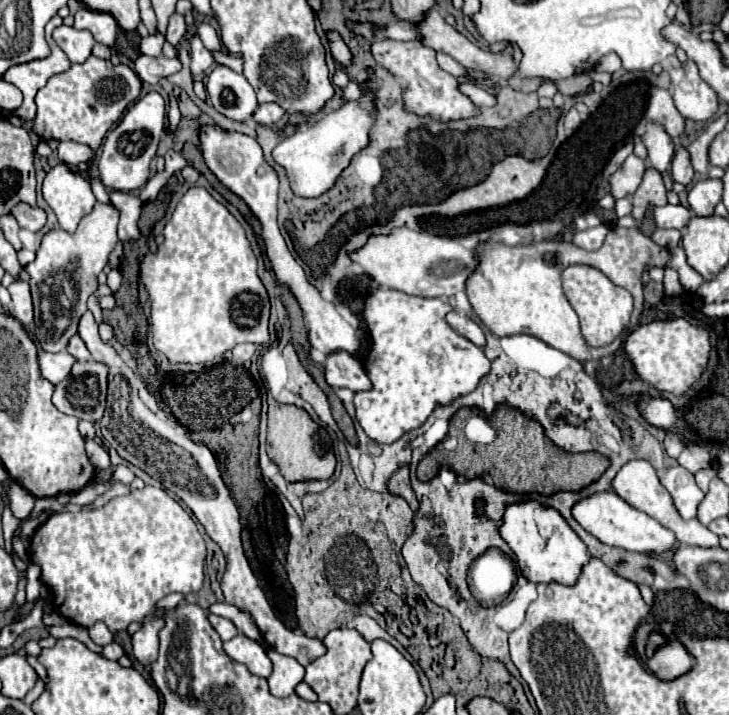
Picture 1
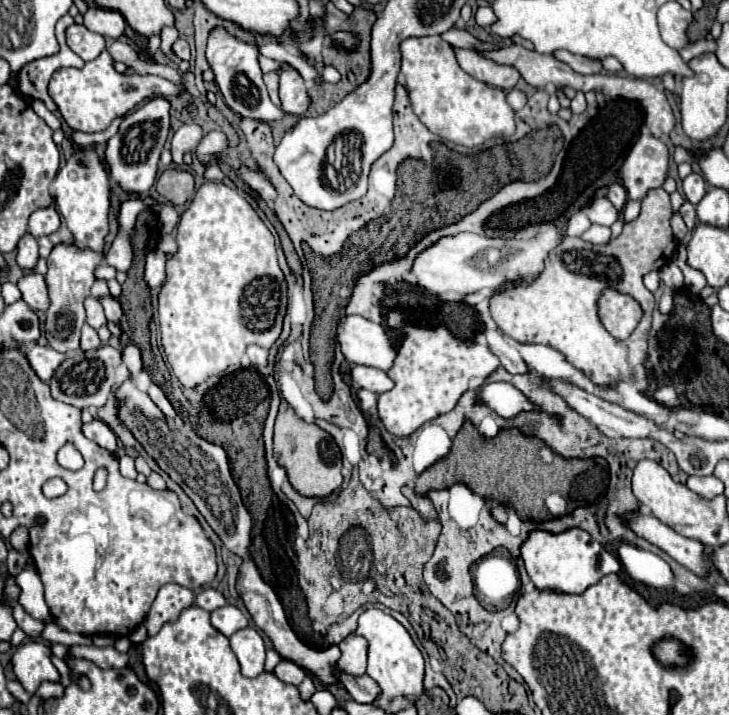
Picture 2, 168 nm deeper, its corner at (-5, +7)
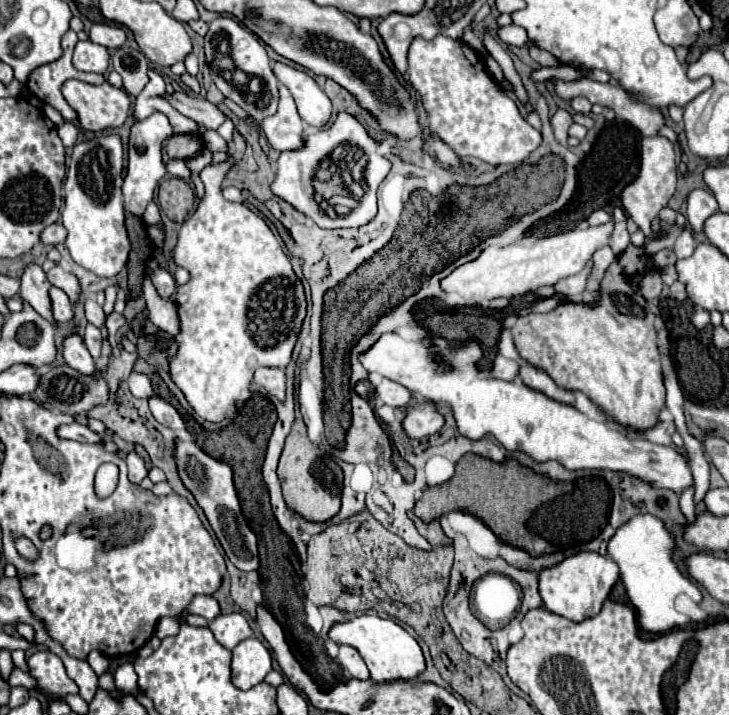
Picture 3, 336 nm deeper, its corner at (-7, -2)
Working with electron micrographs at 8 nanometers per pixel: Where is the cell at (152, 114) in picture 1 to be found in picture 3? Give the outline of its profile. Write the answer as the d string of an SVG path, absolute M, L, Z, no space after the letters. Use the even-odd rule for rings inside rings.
M154 113L148 119L134 123L130 131L130 145L128 145L128 169L122 185L122 195L124 195L124 207L132 215L142 217L146 205L154 197L154 189L158 181L166 175L166 167L162 163L162 143L172 137L172 127L168 119L162 113Z

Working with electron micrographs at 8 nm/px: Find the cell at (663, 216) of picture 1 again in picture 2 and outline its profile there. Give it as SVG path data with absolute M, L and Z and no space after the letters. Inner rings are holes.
M678 212L672 214L672 230L674 230L674 238L678 242L682 242L684 236L686 236L686 232L688 232L688 228L686 228L686 224L684 224L684 220L682 220L682 216Z

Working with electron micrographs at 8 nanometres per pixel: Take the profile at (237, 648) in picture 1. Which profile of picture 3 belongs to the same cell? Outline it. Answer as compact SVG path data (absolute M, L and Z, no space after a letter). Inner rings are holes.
M256 637L244 639L234 647L232 653L232 683L238 689L250 689L252 685L258 685L272 669L270 651Z

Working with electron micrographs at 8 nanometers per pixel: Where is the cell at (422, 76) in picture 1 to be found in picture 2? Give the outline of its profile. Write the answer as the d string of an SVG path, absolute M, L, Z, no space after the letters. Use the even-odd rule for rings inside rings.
M440 36L406 38L400 44L400 50L402 74L406 78L410 104L414 108L414 114L422 120L422 124L426 124L430 132L468 148L482 146L492 138L514 134L514 110L506 102L504 90L488 86L466 74L456 62L454 48Z

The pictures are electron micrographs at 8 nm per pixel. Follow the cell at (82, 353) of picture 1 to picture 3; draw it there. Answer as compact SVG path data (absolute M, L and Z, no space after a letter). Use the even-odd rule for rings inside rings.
M86 325L86 333L84 333L84 345L86 349L90 351L90 355L94 359L100 357L100 345L102 345L102 335L100 335L100 329L96 329L94 325Z

